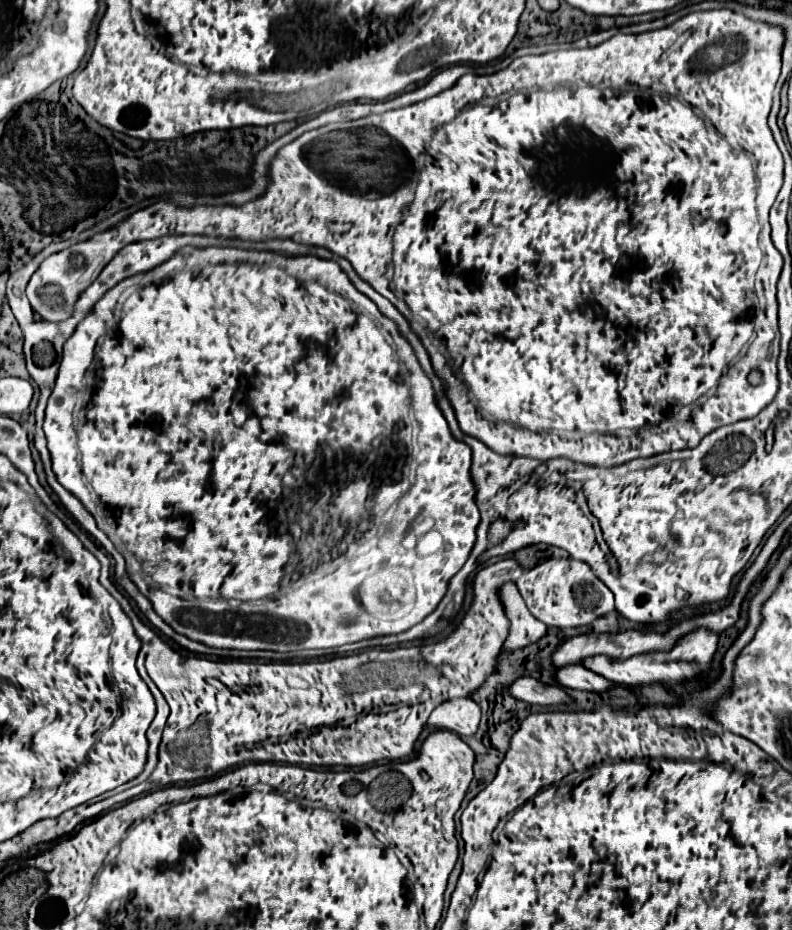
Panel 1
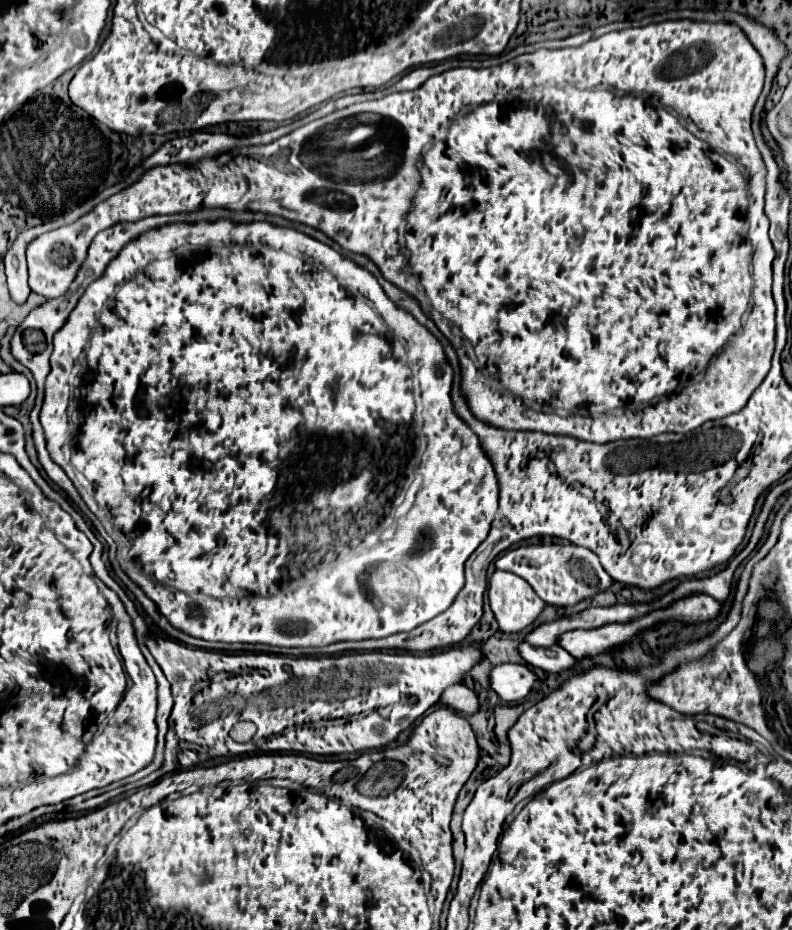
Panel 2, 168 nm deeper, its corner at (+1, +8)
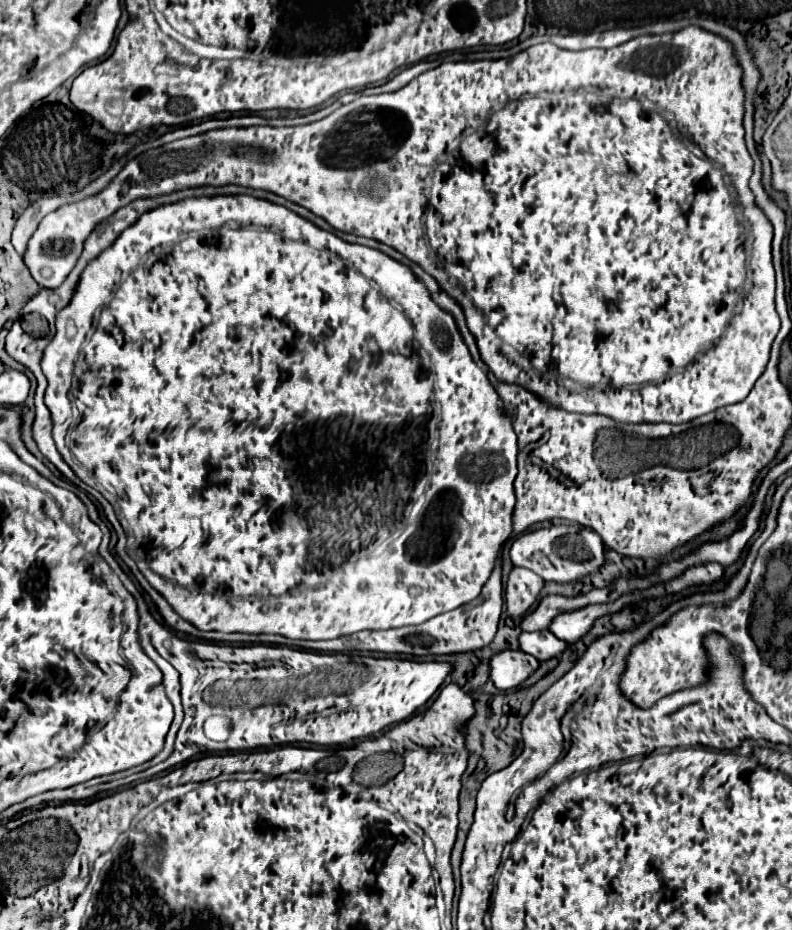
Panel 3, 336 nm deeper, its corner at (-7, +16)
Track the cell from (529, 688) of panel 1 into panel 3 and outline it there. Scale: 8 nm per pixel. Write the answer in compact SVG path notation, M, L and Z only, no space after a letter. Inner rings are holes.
M503 650L491 656L489 676L499 690L509 690L529 678L537 666L539 660L521 650Z

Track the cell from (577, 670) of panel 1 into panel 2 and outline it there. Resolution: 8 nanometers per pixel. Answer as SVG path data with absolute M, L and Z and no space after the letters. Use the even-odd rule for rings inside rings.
M523 642L521 644L521 656L527 664L535 666L535 668L541 668L545 672L551 672L551 674L559 674L563 670L571 670L575 666L575 658L565 652L559 644L555 644L553 648L533 648L531 644Z

